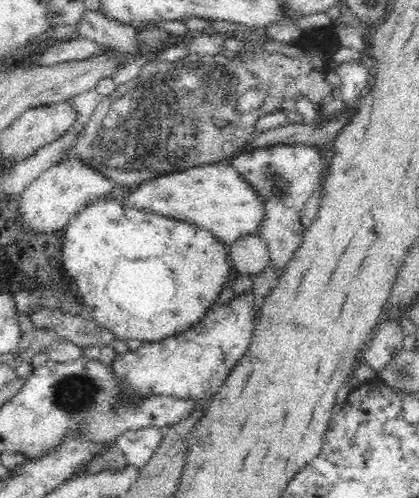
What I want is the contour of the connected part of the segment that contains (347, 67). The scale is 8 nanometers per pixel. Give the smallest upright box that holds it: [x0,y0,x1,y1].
[332,60,368,107]

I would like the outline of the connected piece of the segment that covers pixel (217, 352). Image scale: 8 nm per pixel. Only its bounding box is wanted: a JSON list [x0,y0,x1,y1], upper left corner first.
[111,290,256,401]

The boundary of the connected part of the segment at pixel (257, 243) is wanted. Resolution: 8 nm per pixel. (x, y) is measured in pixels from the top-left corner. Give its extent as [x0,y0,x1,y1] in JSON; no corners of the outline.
[228,234,269,276]

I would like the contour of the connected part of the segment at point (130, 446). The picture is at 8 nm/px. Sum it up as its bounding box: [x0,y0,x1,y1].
[114,427,163,470]

